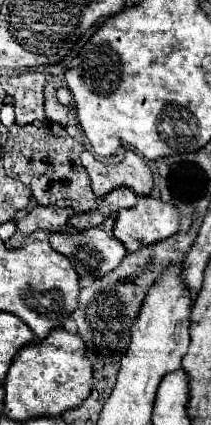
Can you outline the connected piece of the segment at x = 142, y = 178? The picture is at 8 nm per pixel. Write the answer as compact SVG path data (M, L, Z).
M89 151L81 153L81 163L87 169L93 193L103 199L109 191L117 187L129 187L135 195L143 197L153 191L153 173L143 157L133 151L127 151L119 163L103 163L95 159Z

